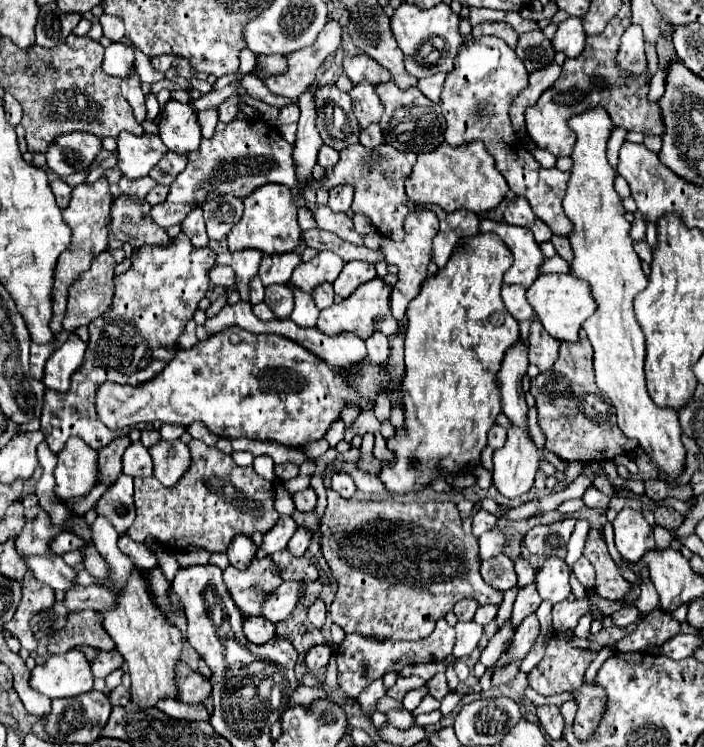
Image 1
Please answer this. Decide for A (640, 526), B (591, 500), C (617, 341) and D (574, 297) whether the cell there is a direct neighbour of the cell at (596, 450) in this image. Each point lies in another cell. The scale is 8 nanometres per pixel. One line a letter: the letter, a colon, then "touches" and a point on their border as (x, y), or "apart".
A: apart
B: apart
C: touches (605, 395)
D: touches (571, 341)

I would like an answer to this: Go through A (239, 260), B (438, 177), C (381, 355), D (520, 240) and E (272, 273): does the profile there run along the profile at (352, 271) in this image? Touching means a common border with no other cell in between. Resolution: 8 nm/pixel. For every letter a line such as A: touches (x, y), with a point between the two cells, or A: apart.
A: apart
B: apart
C: apart
D: apart
E: apart

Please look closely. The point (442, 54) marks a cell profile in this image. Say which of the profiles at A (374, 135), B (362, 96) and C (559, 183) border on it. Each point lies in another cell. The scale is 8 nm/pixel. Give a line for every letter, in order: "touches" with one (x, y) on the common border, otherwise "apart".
A: apart
B: apart
C: touches (454, 58)

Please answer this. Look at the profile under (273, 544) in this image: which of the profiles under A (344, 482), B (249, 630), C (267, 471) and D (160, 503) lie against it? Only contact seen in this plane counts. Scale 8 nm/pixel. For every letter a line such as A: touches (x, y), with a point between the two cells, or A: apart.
A: apart
B: apart
C: apart
D: touches (273, 525)

